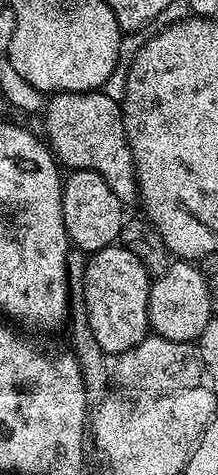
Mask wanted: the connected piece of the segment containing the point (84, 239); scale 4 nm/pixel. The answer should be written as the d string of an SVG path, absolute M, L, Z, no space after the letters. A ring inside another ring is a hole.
M72 171L69 176L64 179L62 189L62 217L69 244L85 253L113 246L119 240L120 230L126 220L126 205L114 197L110 185L106 185L98 173Z

